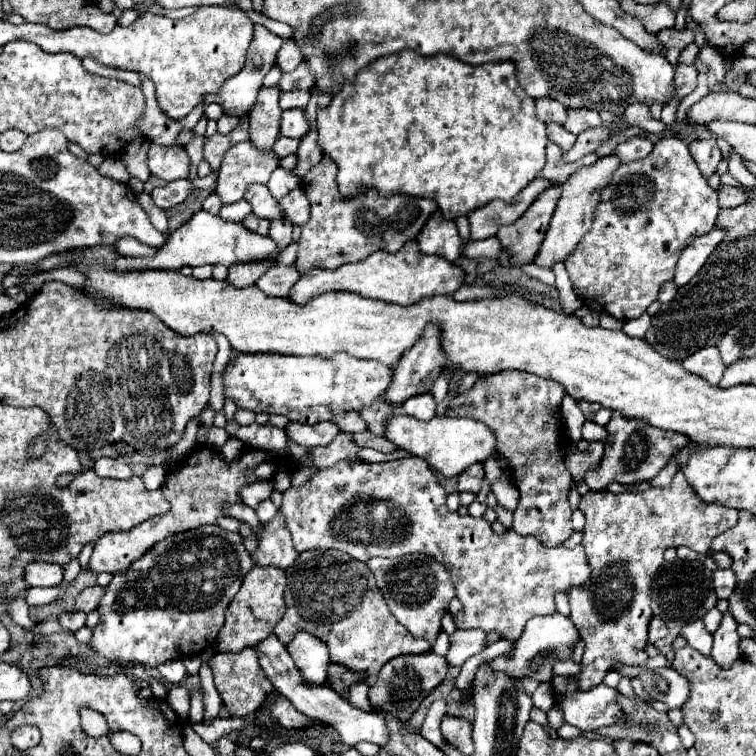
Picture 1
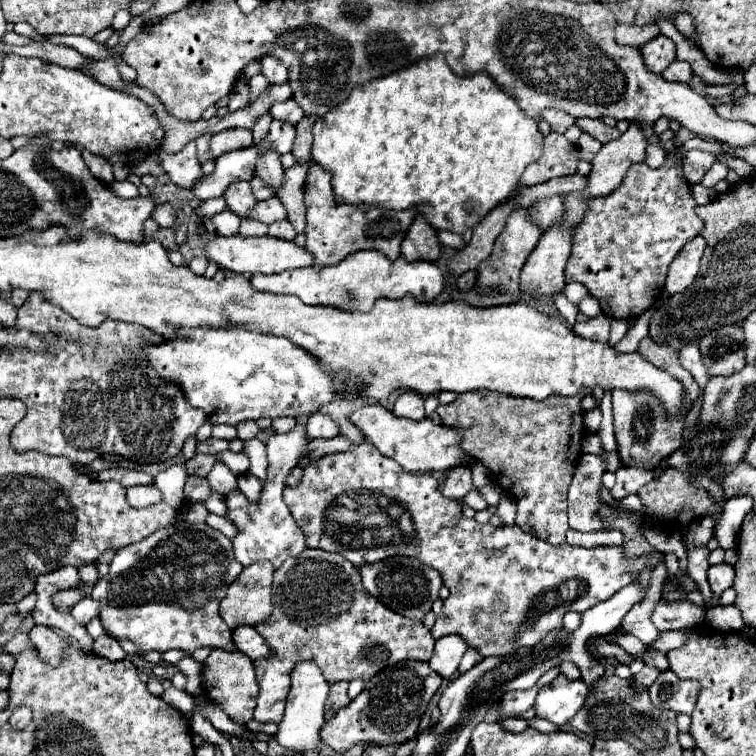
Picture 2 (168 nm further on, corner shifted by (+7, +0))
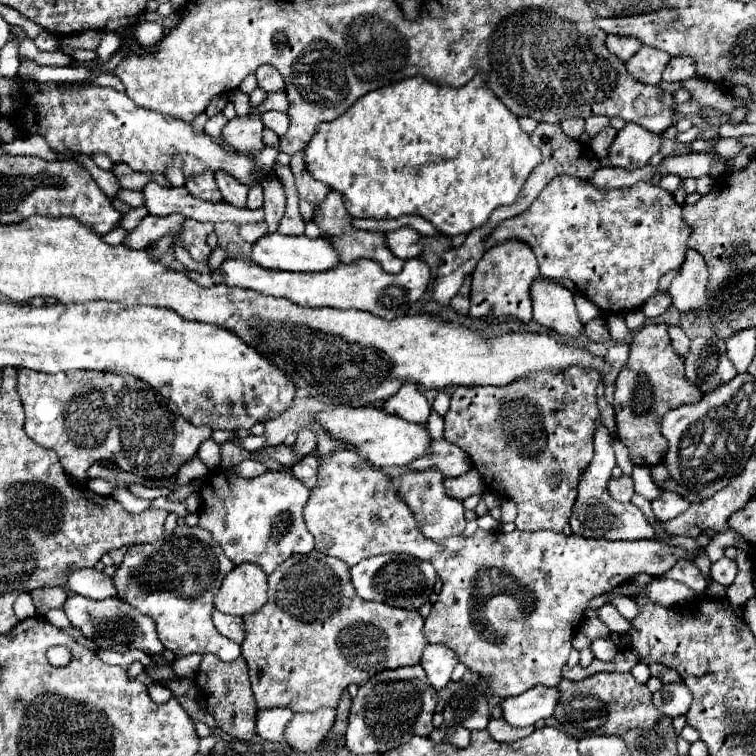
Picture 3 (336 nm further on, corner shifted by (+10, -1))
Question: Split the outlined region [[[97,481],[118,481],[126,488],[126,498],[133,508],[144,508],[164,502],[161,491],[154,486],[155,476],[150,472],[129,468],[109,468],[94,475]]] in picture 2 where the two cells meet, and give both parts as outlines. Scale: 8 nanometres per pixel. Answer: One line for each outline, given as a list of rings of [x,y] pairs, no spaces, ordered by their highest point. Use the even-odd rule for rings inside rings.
[[[109,468],[94,475],[97,481],[118,481],[125,488],[133,486],[154,485],[155,476],[150,472],[131,470],[129,468]]]
[[[137,485],[126,488],[126,498],[129,505],[137,509],[164,502],[161,491],[154,485]]]

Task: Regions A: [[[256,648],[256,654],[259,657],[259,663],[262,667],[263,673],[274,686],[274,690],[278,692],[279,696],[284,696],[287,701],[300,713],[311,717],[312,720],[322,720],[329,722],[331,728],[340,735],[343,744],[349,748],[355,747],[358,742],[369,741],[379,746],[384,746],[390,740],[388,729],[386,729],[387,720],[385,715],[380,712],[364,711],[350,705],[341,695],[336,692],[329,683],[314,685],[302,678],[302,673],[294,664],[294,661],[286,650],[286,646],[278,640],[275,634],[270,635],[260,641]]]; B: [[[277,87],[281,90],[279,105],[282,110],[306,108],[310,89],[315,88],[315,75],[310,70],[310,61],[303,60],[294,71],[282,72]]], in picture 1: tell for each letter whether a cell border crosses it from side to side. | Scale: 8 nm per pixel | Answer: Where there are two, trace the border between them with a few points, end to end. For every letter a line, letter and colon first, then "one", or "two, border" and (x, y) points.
A: one
B: two, border (281, 92), (291, 88), (304, 88), (309, 92)

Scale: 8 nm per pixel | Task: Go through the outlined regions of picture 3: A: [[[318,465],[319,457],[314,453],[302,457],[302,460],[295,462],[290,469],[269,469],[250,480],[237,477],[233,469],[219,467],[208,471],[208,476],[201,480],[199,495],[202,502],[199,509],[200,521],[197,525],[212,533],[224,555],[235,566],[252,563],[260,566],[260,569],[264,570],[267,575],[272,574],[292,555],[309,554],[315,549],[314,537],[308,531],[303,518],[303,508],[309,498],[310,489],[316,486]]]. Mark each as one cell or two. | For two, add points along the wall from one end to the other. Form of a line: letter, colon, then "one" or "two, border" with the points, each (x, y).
A: two, border (290, 469), (290, 472), (309, 489)

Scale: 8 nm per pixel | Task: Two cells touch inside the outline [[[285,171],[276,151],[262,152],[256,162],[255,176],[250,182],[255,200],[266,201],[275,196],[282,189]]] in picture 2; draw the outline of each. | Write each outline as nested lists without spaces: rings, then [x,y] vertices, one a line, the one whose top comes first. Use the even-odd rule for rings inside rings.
[[[268,150],[260,154],[256,162],[255,176],[267,182],[274,190],[274,194],[282,189],[286,169],[280,161],[280,155],[274,150]]]
[[[253,176],[251,184],[251,190],[255,200],[266,201],[270,197],[275,196],[274,190],[270,185],[267,185],[267,182],[262,181],[260,177]]]

